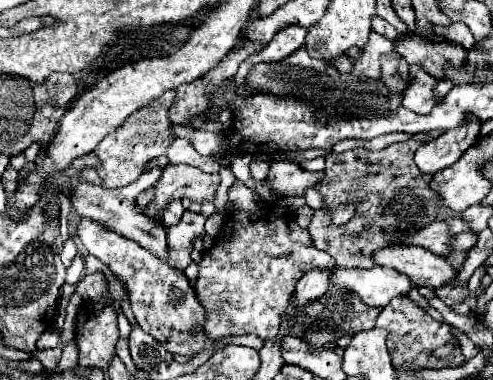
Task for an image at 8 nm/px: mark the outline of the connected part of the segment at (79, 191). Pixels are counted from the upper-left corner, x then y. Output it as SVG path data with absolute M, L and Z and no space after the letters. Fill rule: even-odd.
M155 167L147 173L143 173L135 183L119 187L119 189L107 189L107 187L99 187L99 185L93 185L93 183L87 183L81 179L71 179L73 209L77 211L79 217L89 217L93 221L99 221L101 225L107 225L111 231L117 231L119 235L137 241L141 247L145 247L155 257L165 261L167 259L167 231L161 225L155 225L153 221L149 221L143 213L137 213L137 209L135 209L135 197L141 191L145 191L147 187L151 187L159 179L159 173L161 173L161 167Z

